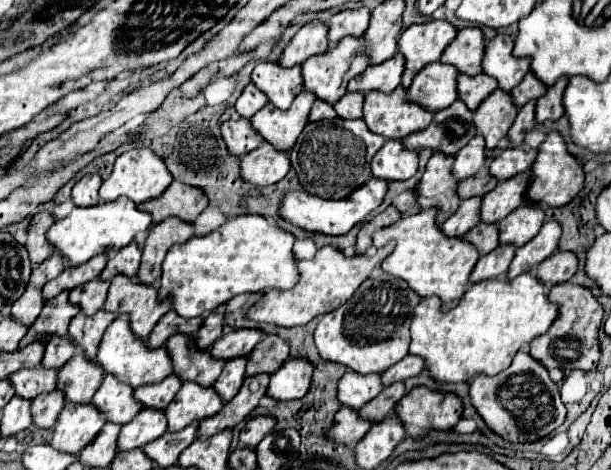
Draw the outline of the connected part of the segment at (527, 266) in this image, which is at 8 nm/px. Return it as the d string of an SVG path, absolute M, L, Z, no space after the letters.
M546 221L536 237L532 237L526 245L516 249L514 261L510 263L510 269L508 269L506 277L514 279L516 275L530 271L534 265L538 265L546 257L550 257L558 249L560 235L562 235L560 223L558 221Z

